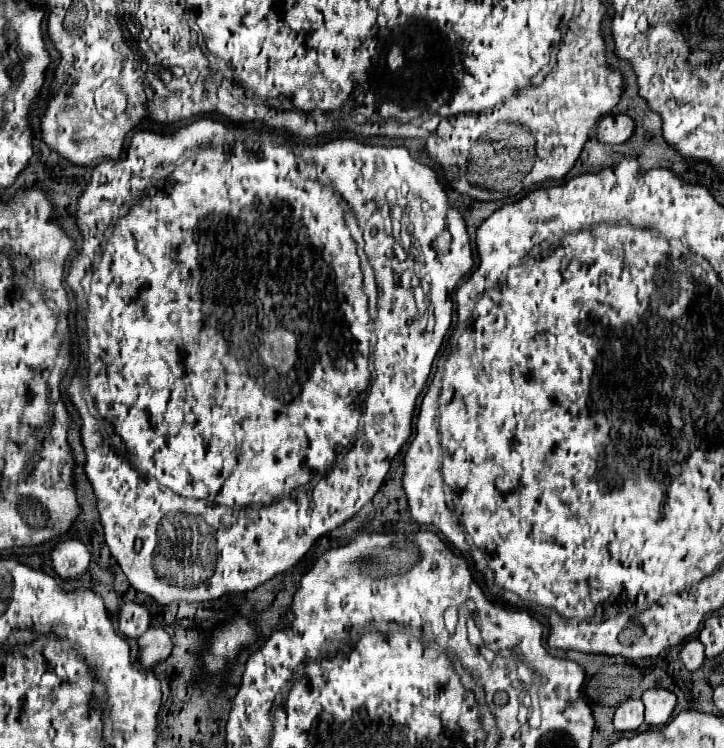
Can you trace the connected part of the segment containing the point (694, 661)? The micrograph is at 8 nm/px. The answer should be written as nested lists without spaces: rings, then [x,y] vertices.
[[[689,639],[683,649],[681,649],[681,661],[685,665],[685,669],[689,671],[697,671],[703,661],[705,661],[705,647],[699,639]]]

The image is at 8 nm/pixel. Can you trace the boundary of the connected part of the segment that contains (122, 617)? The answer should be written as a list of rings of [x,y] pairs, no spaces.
[[[133,601],[123,603],[121,611],[119,611],[119,629],[127,635],[127,637],[139,637],[143,635],[151,625],[151,613],[143,607],[137,605]]]

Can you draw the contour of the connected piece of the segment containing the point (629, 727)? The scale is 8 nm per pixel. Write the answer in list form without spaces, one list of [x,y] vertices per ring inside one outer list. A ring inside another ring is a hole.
[[[629,699],[617,707],[613,725],[619,731],[635,731],[643,723],[643,703],[641,699]]]

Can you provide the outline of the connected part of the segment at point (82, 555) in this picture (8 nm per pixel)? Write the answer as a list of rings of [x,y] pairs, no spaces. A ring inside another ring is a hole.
[[[71,537],[71,539],[59,541],[53,547],[51,559],[53,559],[53,567],[55,567],[57,575],[69,579],[69,577],[79,577],[81,573],[87,571],[91,555],[79,539]]]

